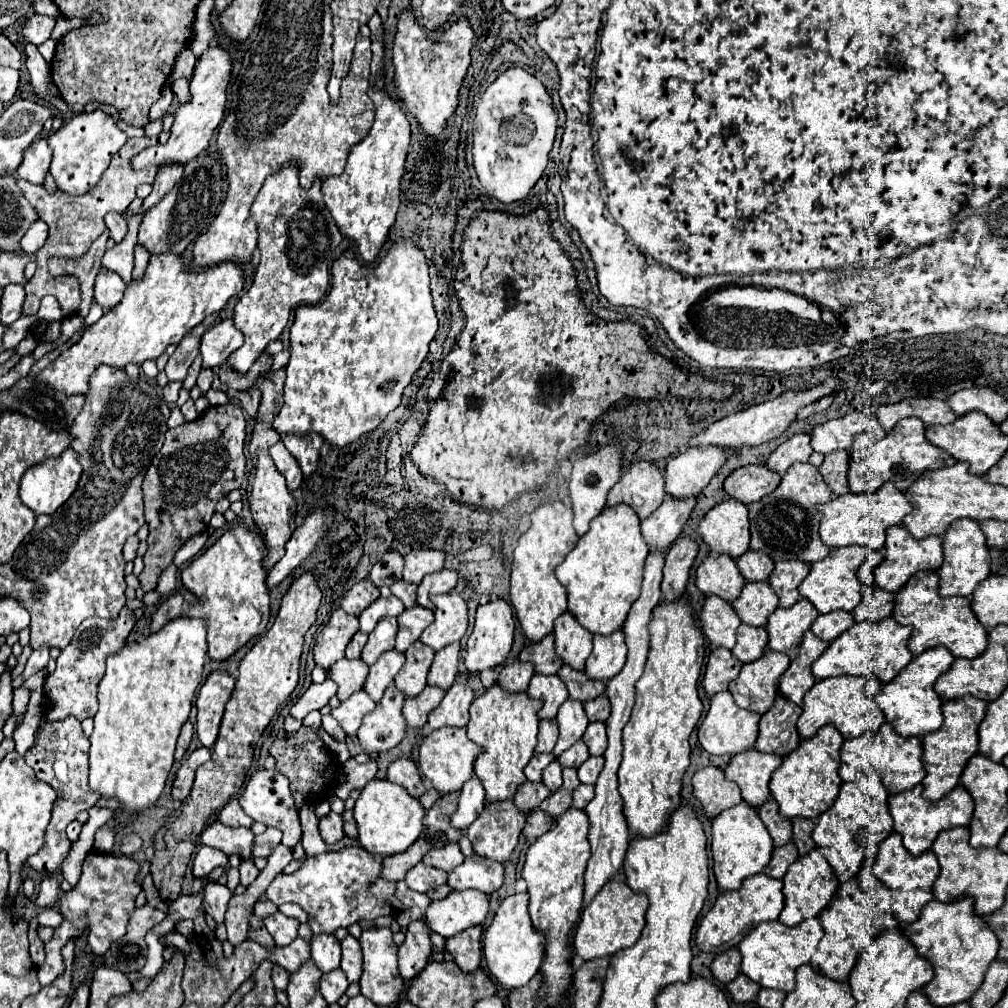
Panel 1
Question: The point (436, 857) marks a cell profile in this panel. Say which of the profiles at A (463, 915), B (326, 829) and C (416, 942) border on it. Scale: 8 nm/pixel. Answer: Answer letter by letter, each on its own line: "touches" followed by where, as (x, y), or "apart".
A: apart
B: apart
C: apart

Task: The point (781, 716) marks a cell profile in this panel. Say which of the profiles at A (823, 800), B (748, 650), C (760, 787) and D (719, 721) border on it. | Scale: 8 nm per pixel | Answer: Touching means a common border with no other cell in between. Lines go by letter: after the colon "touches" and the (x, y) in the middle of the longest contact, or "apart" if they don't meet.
A: touches (794, 749)
B: apart
C: touches (768, 752)
D: touches (758, 731)

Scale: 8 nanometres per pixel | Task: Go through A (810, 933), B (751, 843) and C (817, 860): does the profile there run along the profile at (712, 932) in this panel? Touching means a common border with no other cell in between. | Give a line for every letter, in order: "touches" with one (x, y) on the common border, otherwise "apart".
A: touches (754, 927)
B: touches (742, 882)
C: touches (783, 899)

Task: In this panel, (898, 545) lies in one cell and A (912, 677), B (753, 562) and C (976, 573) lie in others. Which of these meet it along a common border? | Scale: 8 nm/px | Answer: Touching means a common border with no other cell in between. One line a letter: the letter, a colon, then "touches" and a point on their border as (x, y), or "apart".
A: apart
B: apart
C: touches (942, 554)

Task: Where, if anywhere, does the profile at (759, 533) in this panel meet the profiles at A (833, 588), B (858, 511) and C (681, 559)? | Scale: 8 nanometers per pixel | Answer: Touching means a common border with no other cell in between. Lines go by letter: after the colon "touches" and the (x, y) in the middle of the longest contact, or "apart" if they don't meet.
A: touches (823, 558)
B: touches (820, 521)
C: apart

